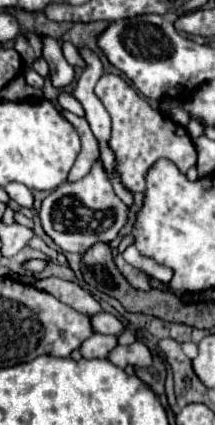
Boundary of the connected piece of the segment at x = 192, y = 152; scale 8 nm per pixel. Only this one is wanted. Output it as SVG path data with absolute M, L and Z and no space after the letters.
M104 73L96 83L94 93L106 107L112 117L112 135L110 135L110 149L114 151L114 167L122 181L122 185L132 191L144 191L144 173L148 165L152 165L160 157L172 159L182 173L186 173L192 165L196 165L196 149L186 133L186 129L174 123L170 117L162 115L160 111L152 109L144 97L140 97L122 77Z

